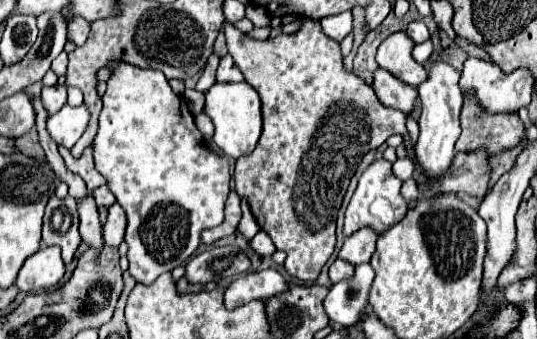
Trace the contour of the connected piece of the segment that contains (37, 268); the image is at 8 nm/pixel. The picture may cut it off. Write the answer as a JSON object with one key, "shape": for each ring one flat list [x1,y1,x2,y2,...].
{"shape":[[42,247,34,255,30,255,16,279,20,291,38,291,54,287,64,277,64,261,60,257,58,247]]}

